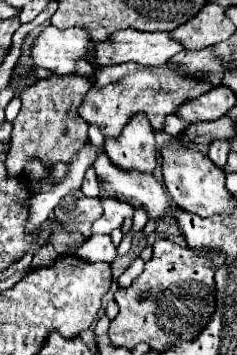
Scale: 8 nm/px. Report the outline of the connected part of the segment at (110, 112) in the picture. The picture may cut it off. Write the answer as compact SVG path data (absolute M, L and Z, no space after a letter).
M121 63L115 67L103 67L95 73L91 91L87 91L87 95L83 97L83 103L77 113L87 123L97 123L105 137L117 137L119 131L127 125L127 121L141 111L149 117L153 129L159 131L163 127L165 115L175 113L183 101L195 99L211 87L213 85L207 81L183 75L181 65L143 67L139 63Z

